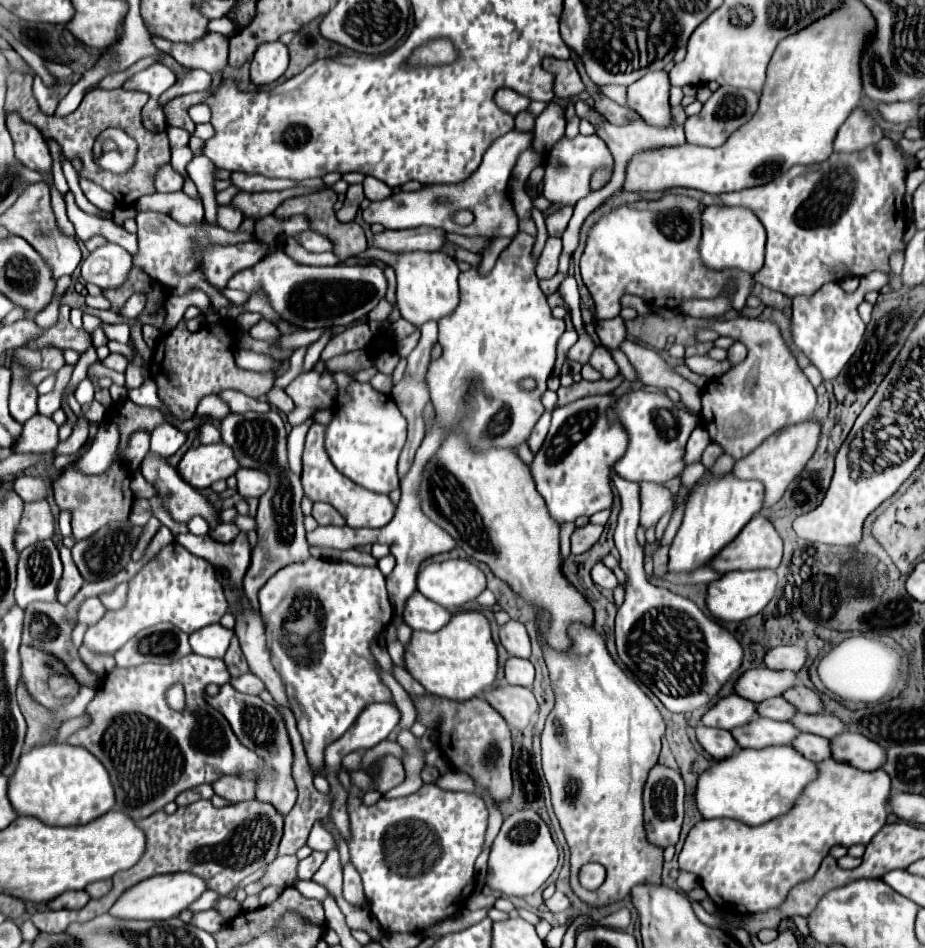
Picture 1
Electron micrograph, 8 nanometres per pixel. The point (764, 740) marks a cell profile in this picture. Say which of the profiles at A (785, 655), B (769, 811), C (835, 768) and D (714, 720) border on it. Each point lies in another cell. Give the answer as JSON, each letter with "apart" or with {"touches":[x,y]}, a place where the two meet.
{"A":"apart","B":{"touches":[765,747]},"C":"apart","D":{"touches":[745,726]}}

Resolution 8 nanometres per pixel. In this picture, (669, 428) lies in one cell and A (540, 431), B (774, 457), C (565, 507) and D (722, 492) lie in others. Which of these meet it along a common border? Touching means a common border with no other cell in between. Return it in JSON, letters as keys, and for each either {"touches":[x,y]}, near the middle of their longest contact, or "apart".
{"A":"apart","B":"apart","C":{"touches":[624,434]},"D":"apart"}

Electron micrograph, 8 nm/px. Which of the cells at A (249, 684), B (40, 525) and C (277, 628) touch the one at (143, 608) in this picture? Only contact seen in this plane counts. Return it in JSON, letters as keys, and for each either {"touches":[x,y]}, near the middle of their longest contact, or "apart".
{"A":"apart","B":"apart","C":"apart"}

